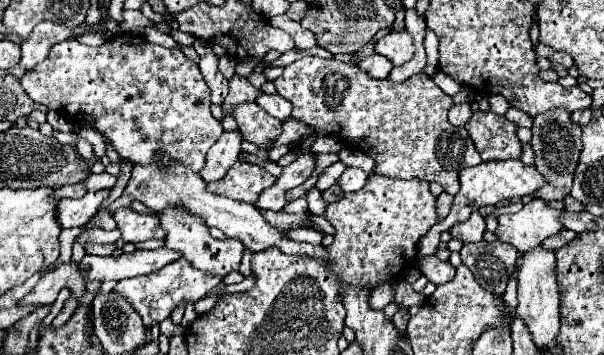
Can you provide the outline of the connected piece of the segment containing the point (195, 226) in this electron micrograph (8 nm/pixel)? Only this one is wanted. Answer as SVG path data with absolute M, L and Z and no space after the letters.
M169 206L169 208L161 210L161 216L159 218L161 218L163 230L167 232L165 246L171 248L171 250L183 252L183 258L187 258L195 268L205 270L205 272L215 272L217 276L227 276L229 272L239 270L241 258L243 258L243 252L245 252L243 242L239 242L239 240L217 240L217 238L213 238L209 234L209 228L203 222L203 218L193 216L183 206Z

